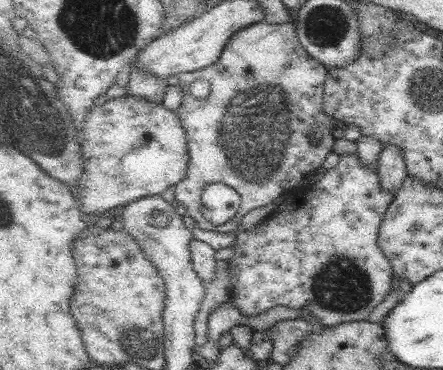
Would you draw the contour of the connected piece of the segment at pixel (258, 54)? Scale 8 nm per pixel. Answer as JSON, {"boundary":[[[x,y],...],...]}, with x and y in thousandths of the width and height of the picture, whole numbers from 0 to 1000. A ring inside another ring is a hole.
{"boundary":[[[596,57],[535,86],[521,105],[517,124],[508,132],[508,143],[503,154],[499,154],[499,165],[483,170],[470,184],[449,189],[449,216],[472,222],[479,235],[479,249],[465,265],[440,262],[440,257],[431,251],[429,235],[422,232],[422,227],[411,224],[413,246],[418,246],[420,259],[413,284],[402,300],[415,322],[418,343],[424,346],[431,443],[424,481],[397,503],[397,532],[411,562],[420,568],[420,576],[431,581],[447,600],[449,614],[465,622],[483,619],[483,624],[499,630],[526,627],[530,619],[540,619],[540,611],[549,603],[549,592],[553,592],[553,581],[562,581],[571,565],[598,559],[598,554],[609,549],[609,543],[616,543],[616,538],[625,543],[628,532],[637,532],[639,514],[652,516],[652,511],[661,514],[670,505],[688,503],[704,470],[711,470],[716,457],[725,457],[725,451],[734,446],[734,435],[743,430],[743,419],[756,411],[763,378],[761,370],[756,370],[756,349],[763,343],[765,322],[743,311],[731,297],[736,230],[740,224],[740,211],[745,208],[745,189],[747,186],[743,186],[729,165],[707,154],[707,149],[698,143],[695,132],[686,127],[686,119],[679,116],[670,57],[630,65],[612,65]],[[716,359],[720,359],[720,384],[709,381],[709,376],[716,373]],[[494,492],[515,495],[546,522],[546,562],[542,565],[542,573],[533,581],[528,597],[519,597],[519,603],[510,603],[508,608],[483,608],[460,578],[456,549],[460,516],[467,505],[472,505],[479,495]]]}

